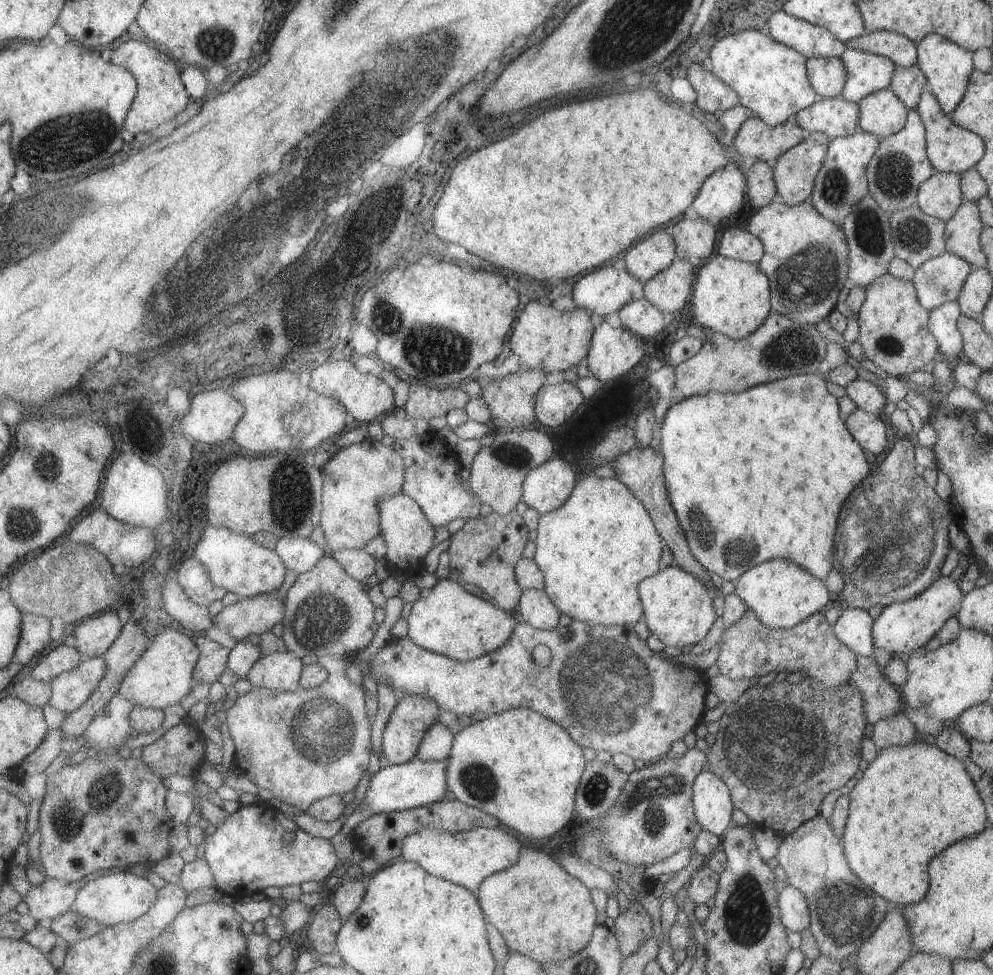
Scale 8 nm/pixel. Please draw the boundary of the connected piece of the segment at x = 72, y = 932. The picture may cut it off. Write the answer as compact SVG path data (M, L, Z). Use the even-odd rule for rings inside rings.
M75 910L61 914L59 918L51 920L47 925L53 933L58 935L61 941L70 945L105 930L105 924L99 924L97 920L83 916Z

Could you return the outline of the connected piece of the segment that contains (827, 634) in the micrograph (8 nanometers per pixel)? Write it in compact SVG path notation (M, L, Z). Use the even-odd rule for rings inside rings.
M746 609L738 620L723 630L717 646L719 653L714 664L719 673L729 679L755 680L771 672L798 672L802 678L813 678L825 688L837 688L839 684L850 681L849 676L857 666L855 654L837 640L832 626L819 611L792 628L771 629Z

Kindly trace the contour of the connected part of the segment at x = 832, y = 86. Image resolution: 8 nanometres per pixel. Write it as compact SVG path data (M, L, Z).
M810 57L805 67L809 85L819 98L841 95L846 69L839 57Z

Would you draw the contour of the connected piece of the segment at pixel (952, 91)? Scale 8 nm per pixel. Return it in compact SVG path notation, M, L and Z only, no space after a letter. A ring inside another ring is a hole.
M929 34L916 44L916 66L925 76L927 88L937 100L940 110L947 115L959 105L968 84L972 66L972 52L964 50L937 34Z

